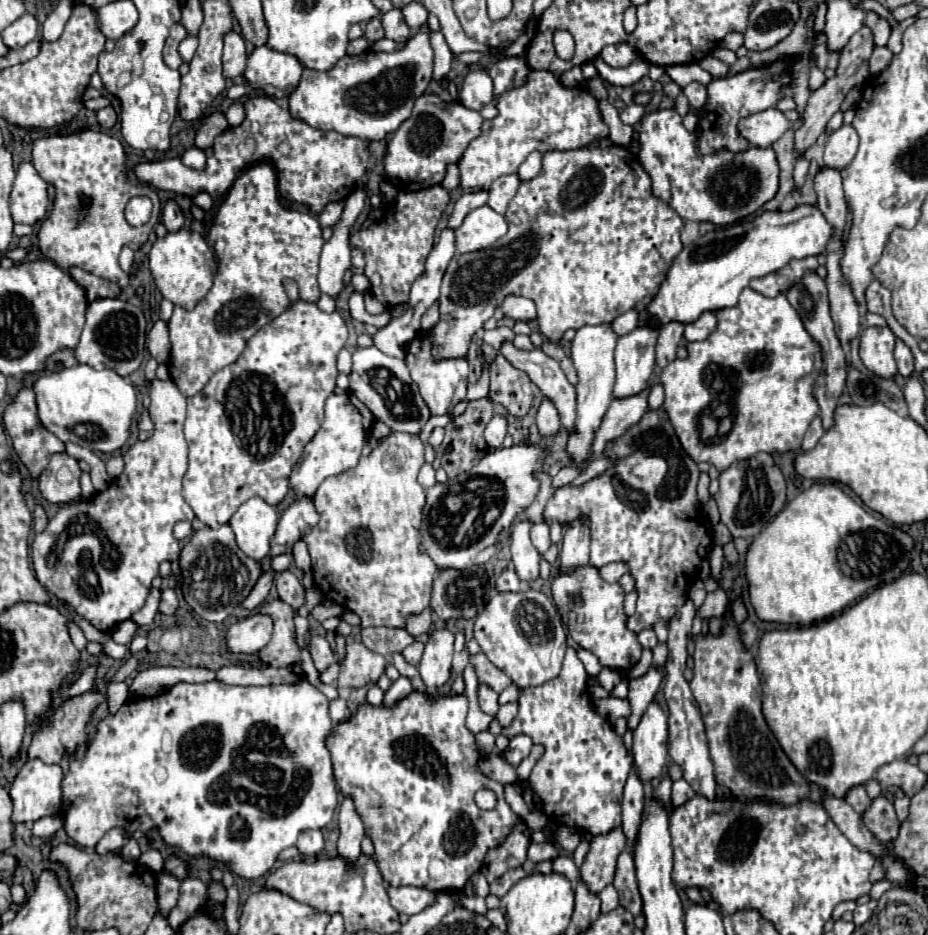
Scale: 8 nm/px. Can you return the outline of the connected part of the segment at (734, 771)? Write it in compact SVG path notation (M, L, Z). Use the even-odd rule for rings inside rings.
M738 599L732 601L732 615L734 623L728 625L720 637L698 635L692 655L694 679L690 681L690 689L698 701L706 727L716 783L730 789L730 793L742 801L768 799L790 805L808 797L808 783L786 757L762 717L762 687L756 663L738 637L738 625L748 617L746 607Z

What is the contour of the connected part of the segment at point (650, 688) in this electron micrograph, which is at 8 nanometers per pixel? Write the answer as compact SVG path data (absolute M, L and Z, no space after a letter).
M664 665L662 667L650 667L648 673L642 677L630 679L628 683L628 699L630 699L630 717L628 717L628 729L634 731L642 719L642 713L646 711L648 703L654 699L660 683L664 677Z

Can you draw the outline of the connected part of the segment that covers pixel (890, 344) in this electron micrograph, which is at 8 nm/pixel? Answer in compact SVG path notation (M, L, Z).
M866 327L860 333L860 359L874 375L890 379L898 373L894 361L896 335L890 327Z

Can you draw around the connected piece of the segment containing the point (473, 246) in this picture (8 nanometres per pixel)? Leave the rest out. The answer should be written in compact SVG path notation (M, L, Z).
M482 205L470 211L462 225L456 229L456 249L458 253L486 249L500 237L504 237L506 231L508 231L506 219L488 205Z

